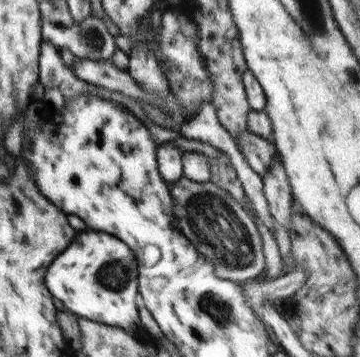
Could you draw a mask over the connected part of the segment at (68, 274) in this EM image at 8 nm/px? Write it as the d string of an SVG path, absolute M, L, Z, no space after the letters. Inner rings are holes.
M90 230L72 239L70 246L50 264L44 280L50 295L60 300L69 313L140 334L138 275L136 256L127 244L107 232Z

